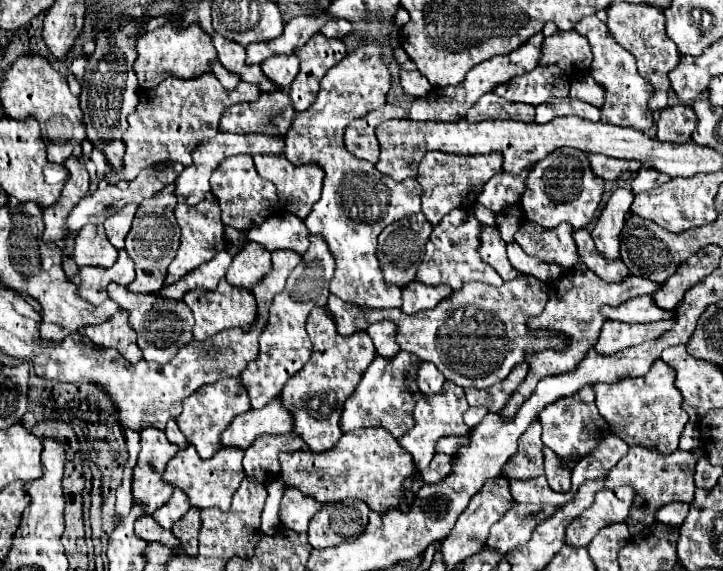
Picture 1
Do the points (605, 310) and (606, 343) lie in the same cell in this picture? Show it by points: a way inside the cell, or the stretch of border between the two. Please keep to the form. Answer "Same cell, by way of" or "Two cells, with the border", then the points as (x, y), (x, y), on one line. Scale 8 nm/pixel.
Two cells, with the border (606, 320), (617, 320), (625, 323), (643, 324), (657, 322), (660, 320), (667, 320), (673, 316)

